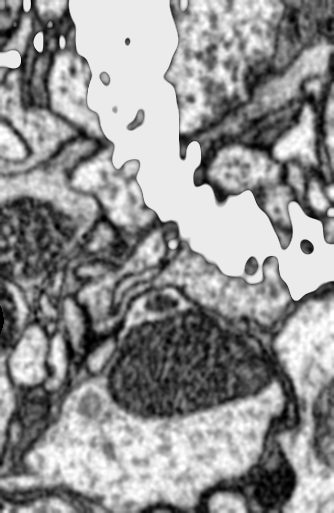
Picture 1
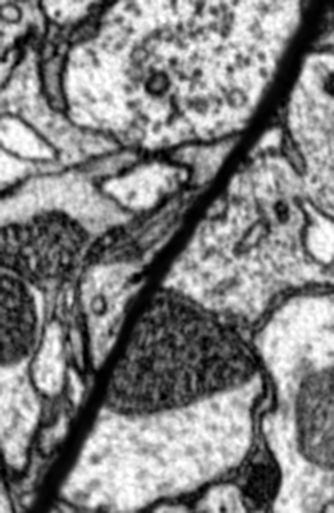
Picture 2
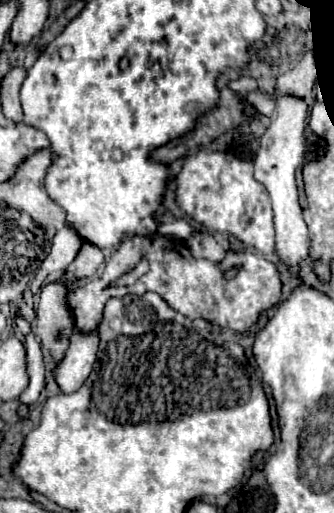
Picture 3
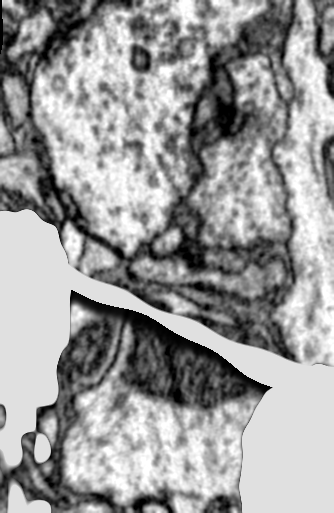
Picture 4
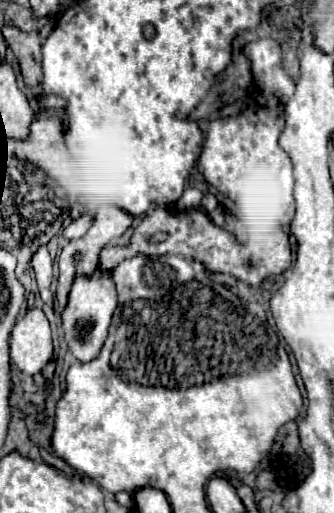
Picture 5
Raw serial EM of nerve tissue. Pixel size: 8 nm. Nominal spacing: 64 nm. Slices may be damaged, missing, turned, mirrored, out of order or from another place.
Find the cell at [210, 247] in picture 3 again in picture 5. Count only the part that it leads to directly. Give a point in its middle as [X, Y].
[223, 220]

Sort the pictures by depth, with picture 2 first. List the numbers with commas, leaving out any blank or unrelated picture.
2, 1, 3, 5, 4

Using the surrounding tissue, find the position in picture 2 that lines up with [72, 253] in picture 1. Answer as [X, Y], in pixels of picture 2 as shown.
[86, 259]

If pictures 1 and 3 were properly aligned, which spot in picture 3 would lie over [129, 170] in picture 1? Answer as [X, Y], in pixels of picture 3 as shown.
[99, 179]

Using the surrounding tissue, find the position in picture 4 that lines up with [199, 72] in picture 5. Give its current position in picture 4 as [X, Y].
[190, 101]

